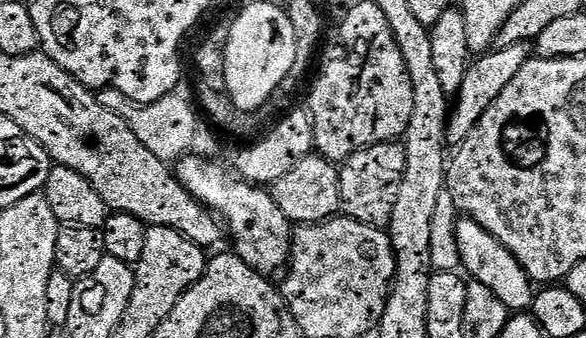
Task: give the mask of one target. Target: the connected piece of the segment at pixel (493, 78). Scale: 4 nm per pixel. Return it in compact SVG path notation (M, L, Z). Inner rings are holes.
M528 42L513 43L513 47L492 48L490 51L476 56L475 62L470 62L465 71L465 79L462 80L458 93L454 94L453 104L449 109L447 119L447 144L451 147L457 147L477 127L481 115L489 111L489 107L509 87L509 82L517 76L517 71L525 67L525 63L532 60L533 49Z

